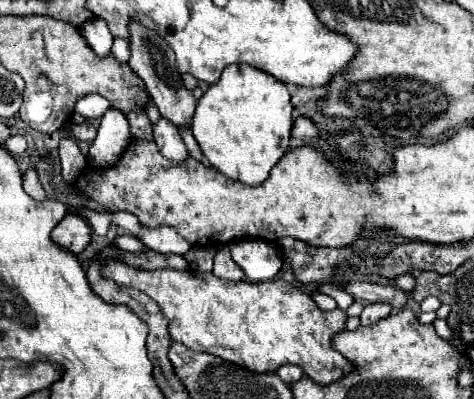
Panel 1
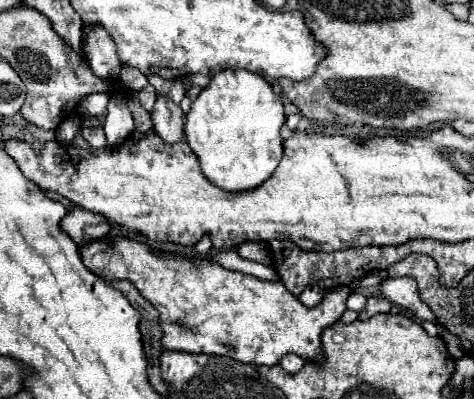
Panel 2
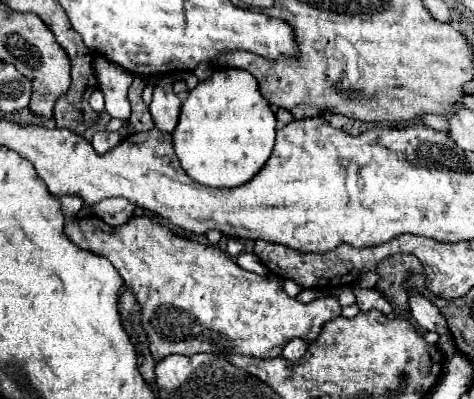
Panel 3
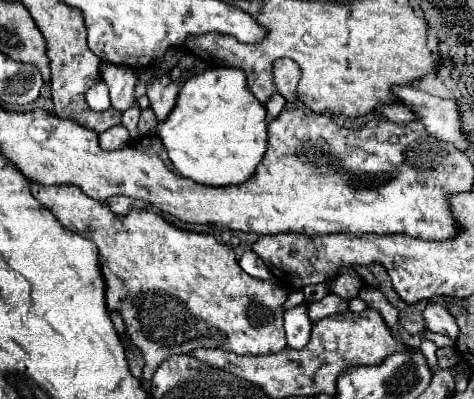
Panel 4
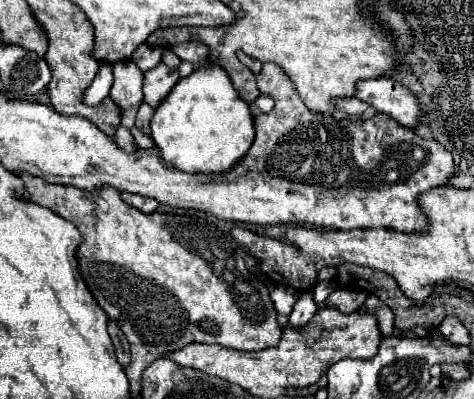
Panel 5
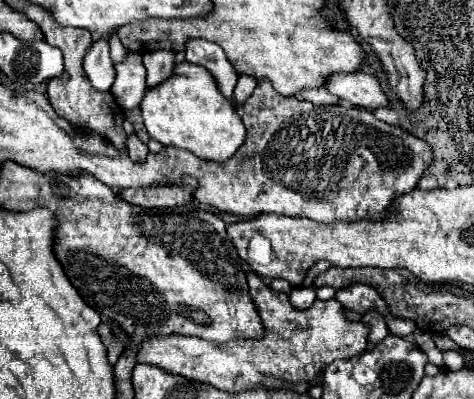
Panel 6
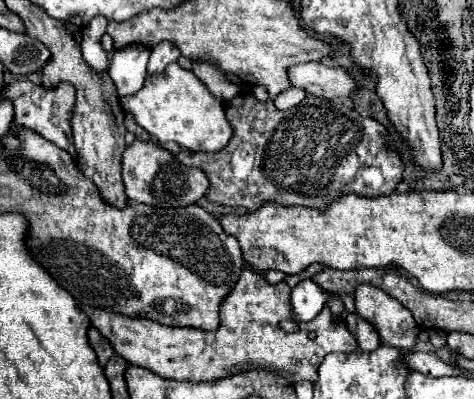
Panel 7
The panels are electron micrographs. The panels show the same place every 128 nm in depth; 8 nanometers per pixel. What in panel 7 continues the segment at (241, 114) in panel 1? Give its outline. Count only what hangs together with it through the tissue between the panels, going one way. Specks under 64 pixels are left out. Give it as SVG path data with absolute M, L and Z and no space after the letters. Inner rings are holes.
M168 64L164 74L146 76L144 88L134 96L120 102L124 110L132 112L136 122L158 142L176 142L180 148L192 152L218 152L232 138L232 126L226 118L224 104L208 92L192 70L184 70L180 64Z

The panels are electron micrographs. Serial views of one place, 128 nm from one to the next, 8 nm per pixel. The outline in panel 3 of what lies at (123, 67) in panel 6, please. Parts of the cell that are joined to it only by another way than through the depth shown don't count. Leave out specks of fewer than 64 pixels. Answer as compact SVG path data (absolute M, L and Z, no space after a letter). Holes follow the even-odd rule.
M96 54L92 68L98 78L98 88L102 90L106 98L106 112L112 118L120 118L122 122L128 122L130 118L130 102L128 102L128 88L134 80L130 72L124 72L124 68L110 64L104 56Z

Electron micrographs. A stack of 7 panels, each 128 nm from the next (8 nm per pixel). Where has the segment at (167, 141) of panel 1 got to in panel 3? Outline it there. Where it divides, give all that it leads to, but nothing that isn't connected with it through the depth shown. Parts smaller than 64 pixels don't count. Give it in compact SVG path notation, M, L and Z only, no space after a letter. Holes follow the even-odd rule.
M158 80L154 88L154 98L150 102L150 112L160 132L172 134L172 130L178 124L180 106L182 100L172 92L172 80Z

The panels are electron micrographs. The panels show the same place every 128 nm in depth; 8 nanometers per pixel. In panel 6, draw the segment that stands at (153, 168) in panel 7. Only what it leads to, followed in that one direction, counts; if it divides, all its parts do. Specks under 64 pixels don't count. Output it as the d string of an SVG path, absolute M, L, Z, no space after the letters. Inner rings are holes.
M134 134L126 138L126 150L128 150L128 156L132 156L132 160L144 160L144 156L148 154L148 146L142 144ZM128 188L120 196L140 208L174 208L192 200L192 192L186 188Z

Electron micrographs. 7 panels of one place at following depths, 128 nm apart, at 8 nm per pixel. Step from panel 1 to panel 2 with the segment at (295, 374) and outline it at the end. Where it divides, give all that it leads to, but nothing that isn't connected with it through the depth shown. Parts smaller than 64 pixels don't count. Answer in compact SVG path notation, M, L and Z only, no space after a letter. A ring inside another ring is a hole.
M288 354L288 356L284 356L284 360L280 362L280 366L282 366L288 374L296 374L298 370L302 370L304 364L306 364L306 362L300 360L300 356L296 356L296 354Z

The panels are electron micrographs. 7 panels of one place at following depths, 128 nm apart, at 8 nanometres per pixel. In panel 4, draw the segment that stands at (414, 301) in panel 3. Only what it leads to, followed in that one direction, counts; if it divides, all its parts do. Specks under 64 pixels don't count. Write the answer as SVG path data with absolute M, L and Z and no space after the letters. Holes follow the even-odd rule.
M426 304L424 308L424 322L430 332L440 332L450 336L452 340L458 338L458 326L454 316L440 304Z

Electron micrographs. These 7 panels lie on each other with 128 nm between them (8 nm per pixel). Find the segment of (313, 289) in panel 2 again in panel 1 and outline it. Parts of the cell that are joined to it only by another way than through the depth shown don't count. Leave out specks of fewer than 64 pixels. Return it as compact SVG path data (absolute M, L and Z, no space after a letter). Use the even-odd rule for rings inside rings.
M313 292L311 297L314 302L318 304L318 308L320 308L320 310L334 310L334 308L336 308L336 300L328 295Z

